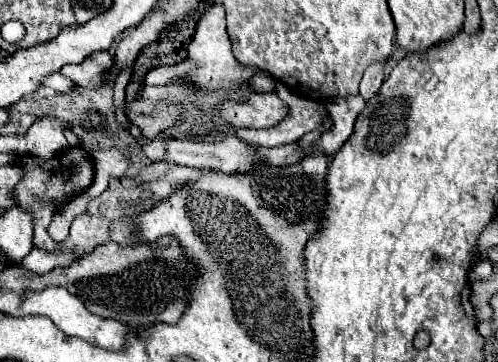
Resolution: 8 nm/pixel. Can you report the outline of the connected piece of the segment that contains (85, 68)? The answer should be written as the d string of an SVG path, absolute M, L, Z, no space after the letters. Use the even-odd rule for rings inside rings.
M97 51L85 58L80 64L65 65L59 74L67 76L75 84L83 88L99 88L99 76L107 72L105 68L111 66L111 54L108 51Z

